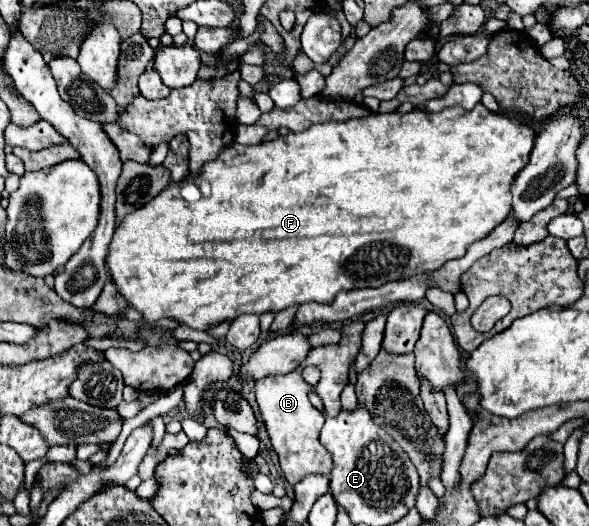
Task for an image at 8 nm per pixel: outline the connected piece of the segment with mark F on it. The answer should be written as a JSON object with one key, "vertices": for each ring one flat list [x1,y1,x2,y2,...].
{"vertices":[[479,102,473,110,453,106,437,114,413,110,407,114,369,114,365,118,355,118,347,122,315,124,303,132,289,132,287,136,279,136,275,140,259,142,253,146,233,142,231,146,223,148,223,152,219,152,215,160,207,162,201,172,189,174,185,178,185,182,193,182,199,188,203,184,209,184,209,190,201,194,197,202,187,202,181,196,181,184,169,184,167,188,163,188,163,192,159,192,159,196,155,196,143,208,127,214,119,222,109,244,109,256,105,260,107,272,117,292,127,300,131,308,141,312,145,322,155,324,167,318,175,320,181,326,203,332,223,322,231,322,243,314,277,314,289,306,301,306,307,302,331,304,333,296,351,288,379,288,379,284,387,284,391,280,409,278,419,272,433,272,441,268,447,260,461,258,471,242,485,238,497,224,501,224,511,214,509,186,515,174,527,164,529,152,533,148,533,138,535,132,531,126,503,114,493,114]]}

